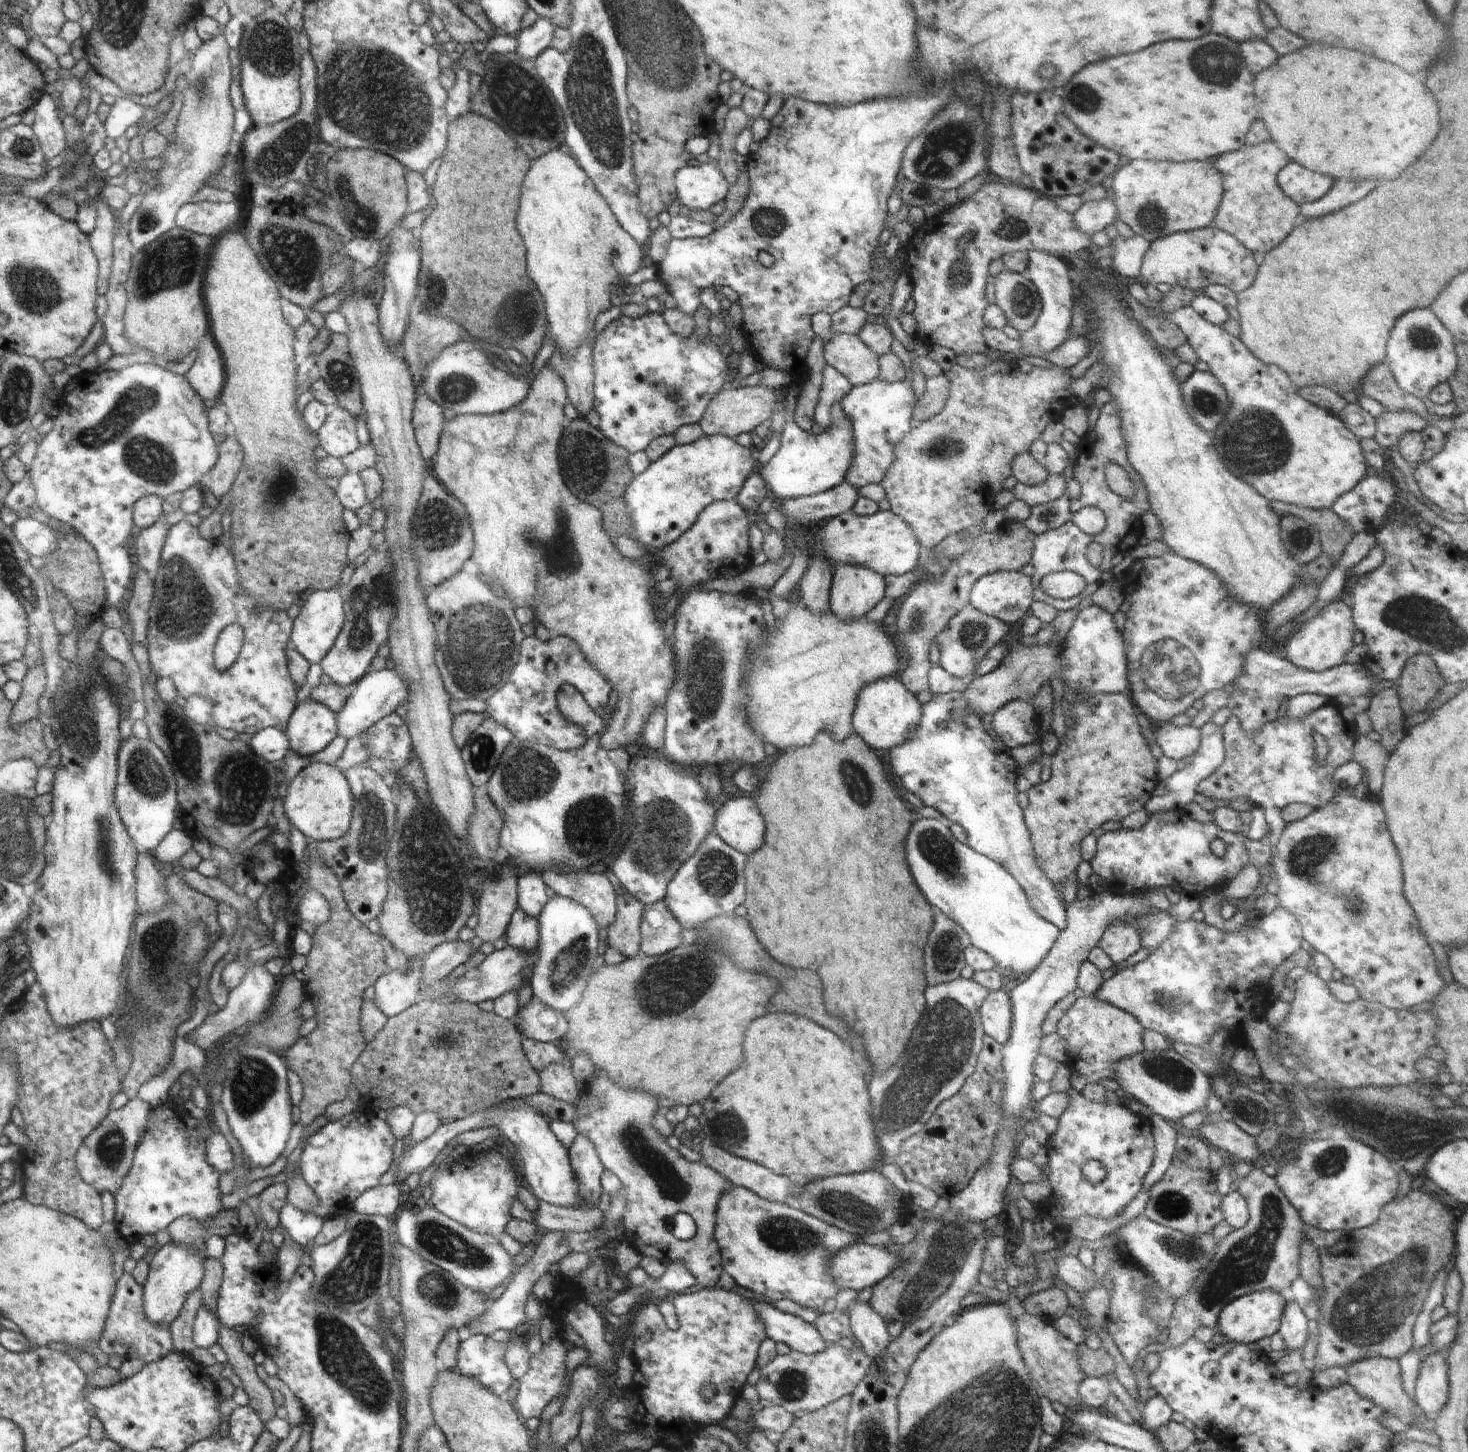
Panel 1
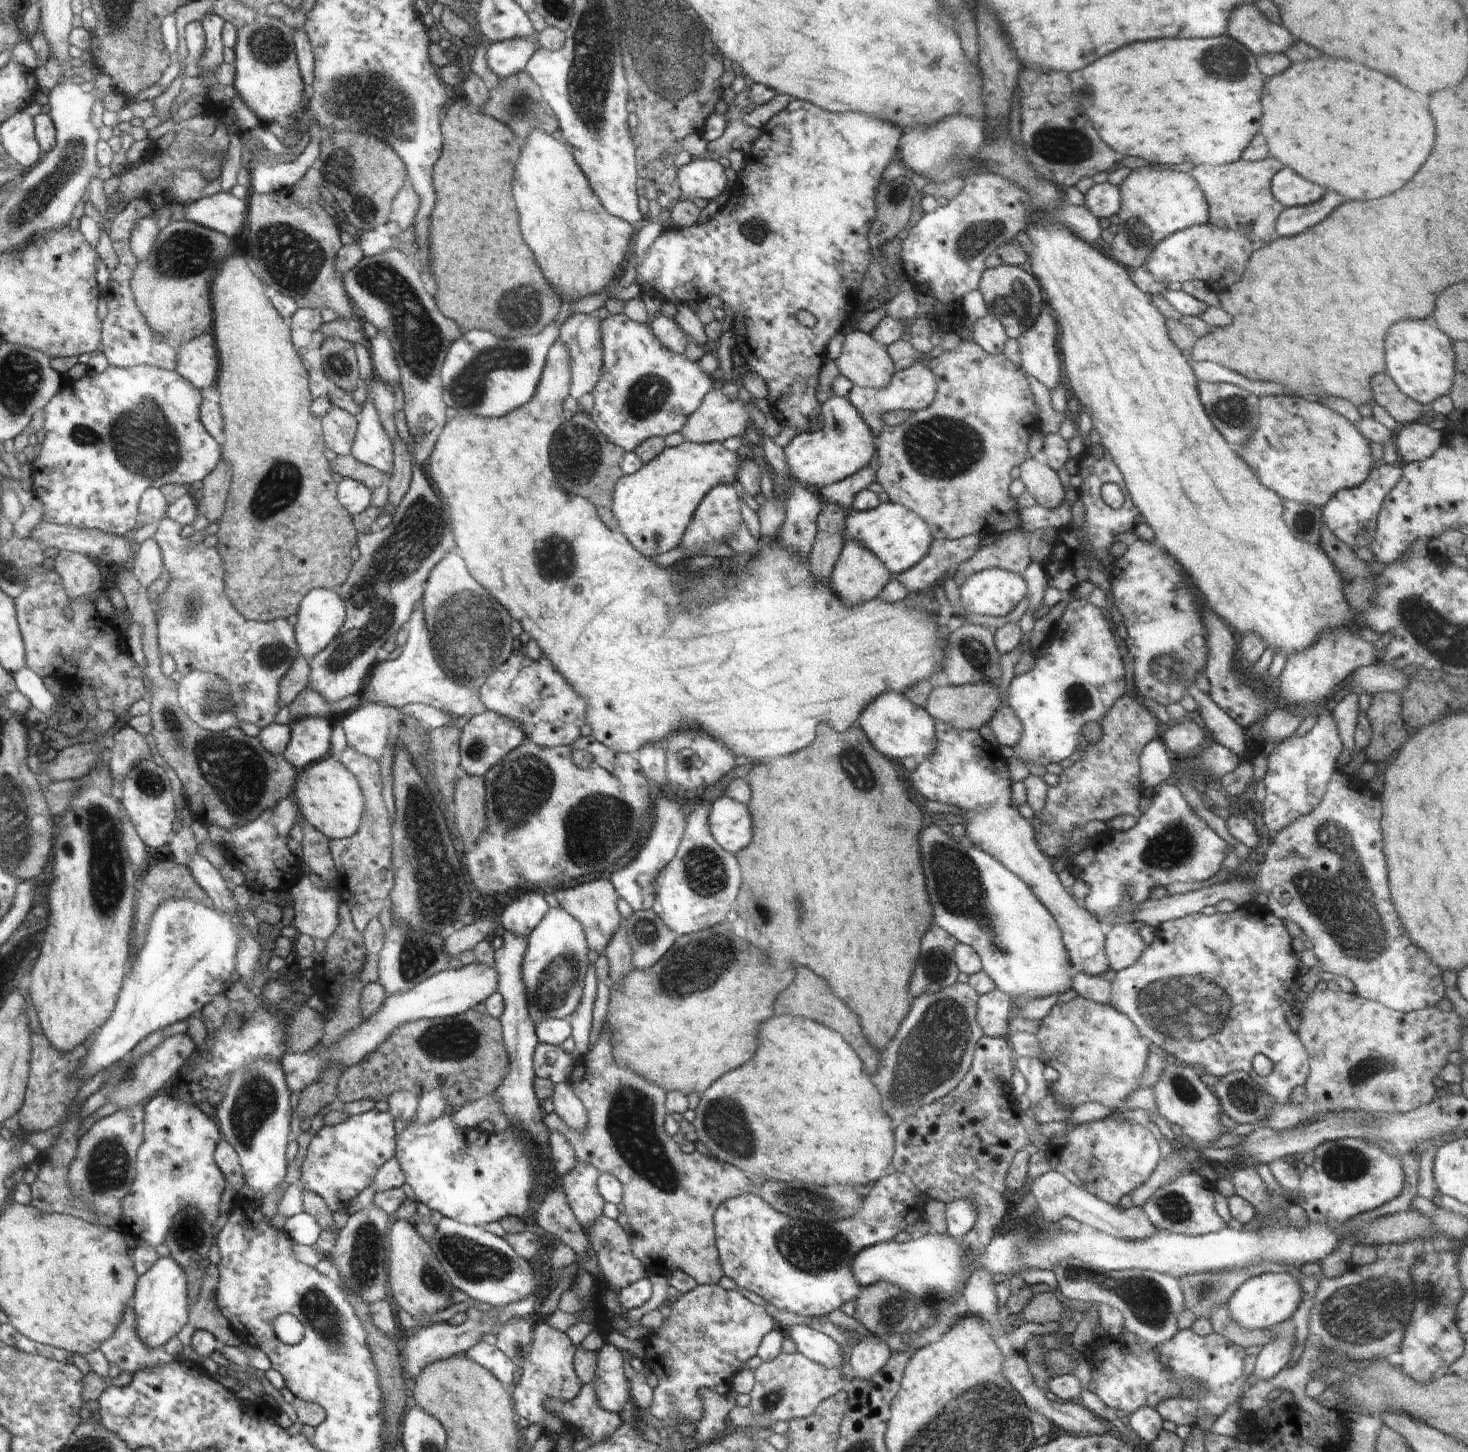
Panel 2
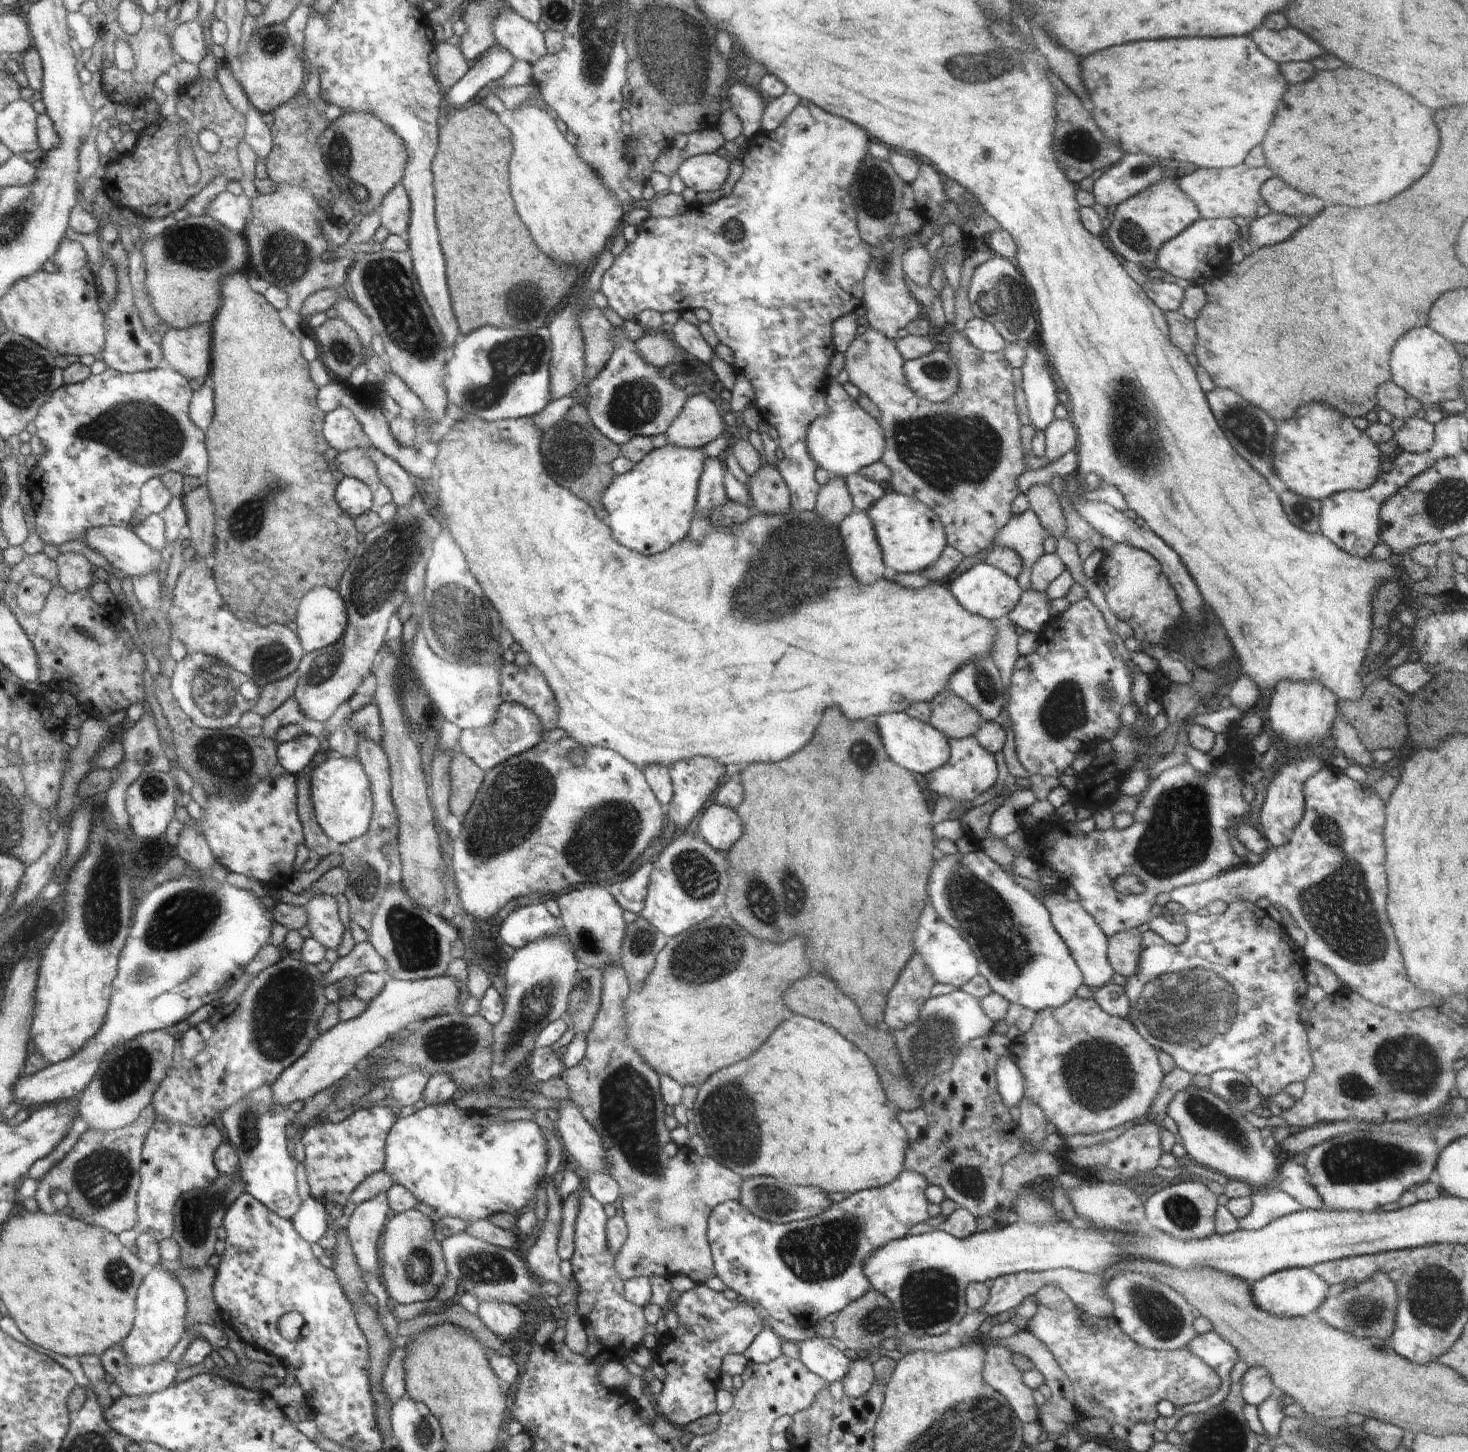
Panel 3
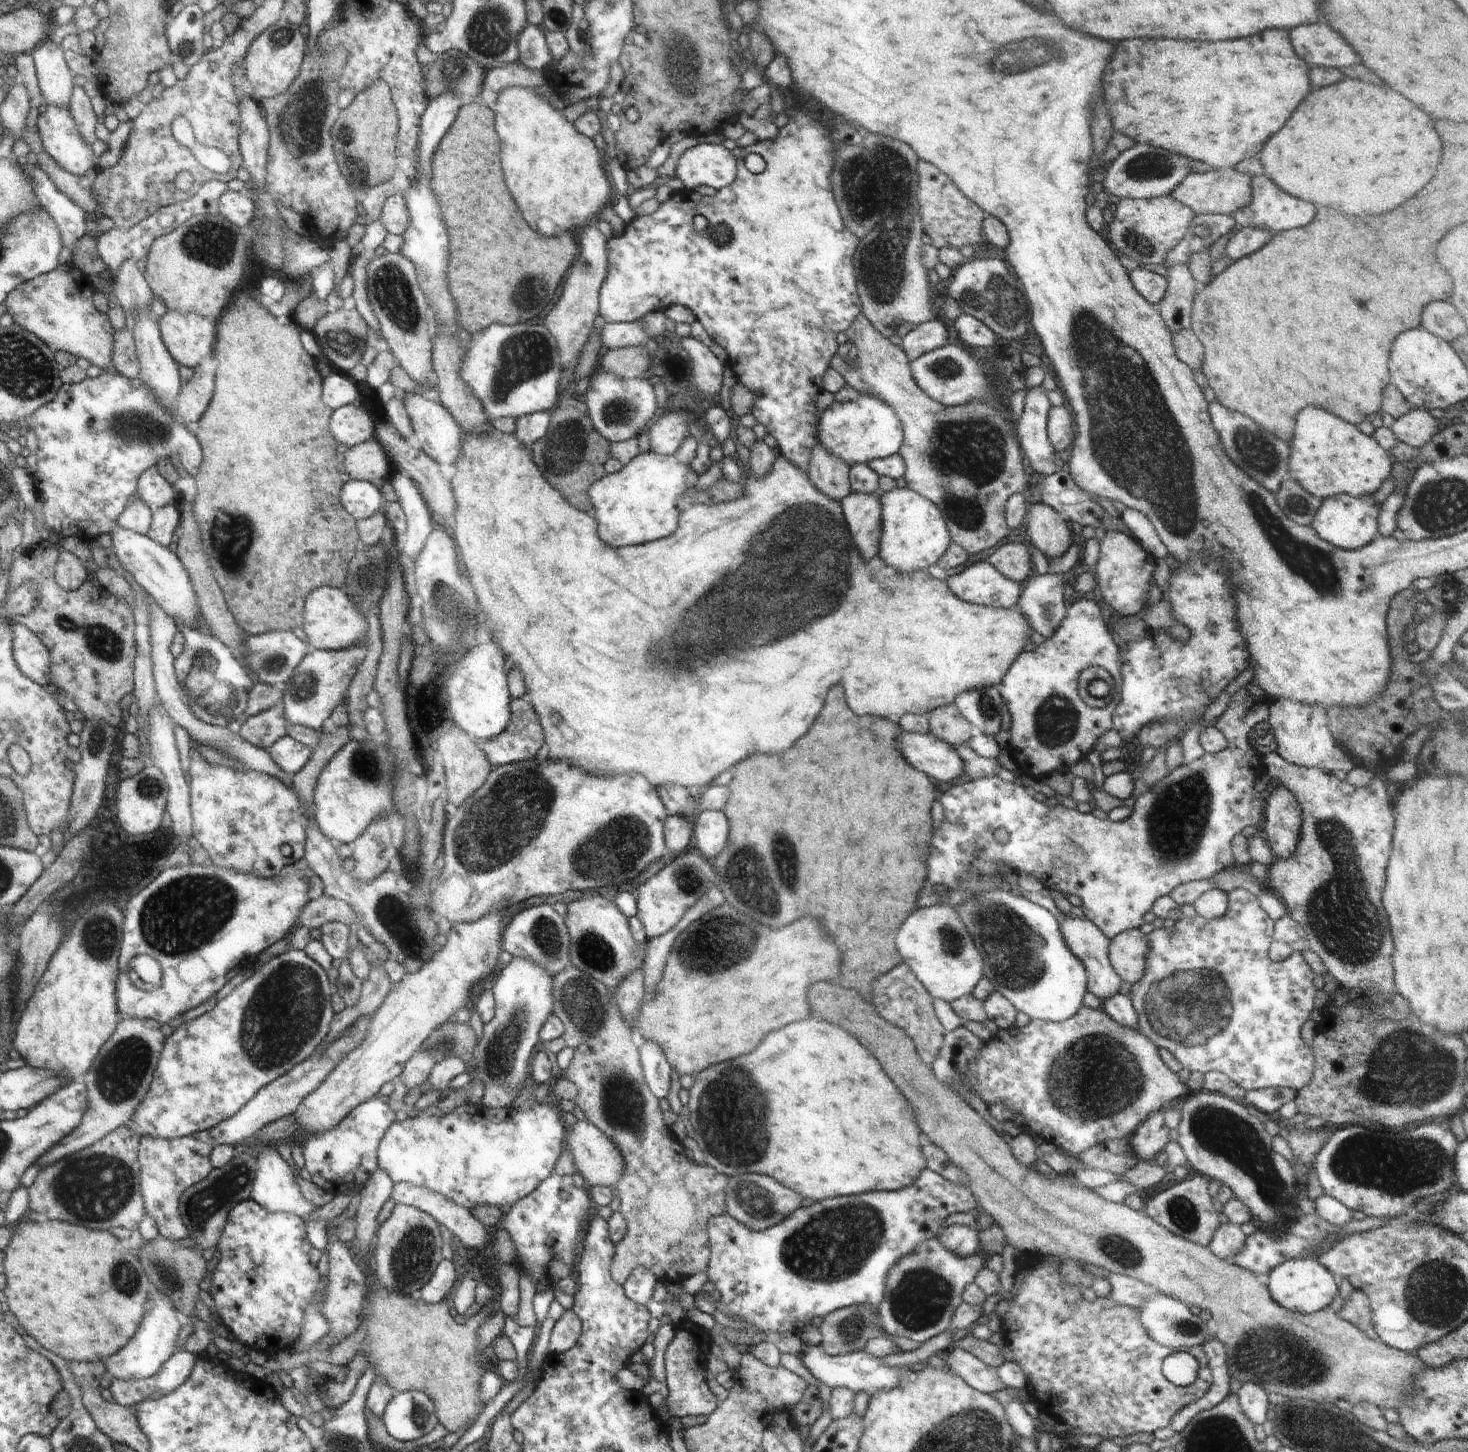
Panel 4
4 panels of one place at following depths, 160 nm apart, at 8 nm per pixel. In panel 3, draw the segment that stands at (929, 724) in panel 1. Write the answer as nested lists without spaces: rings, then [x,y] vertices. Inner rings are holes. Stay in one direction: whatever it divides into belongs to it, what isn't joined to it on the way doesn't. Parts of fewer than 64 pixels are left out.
[[[975,736],[964,739],[949,740],[951,756],[946,766],[940,770],[926,774],[930,790],[934,791],[937,798],[952,798],[952,800],[972,801],[980,794],[988,796],[995,786],[998,777],[996,758],[988,750],[984,750]],[[1046,892],[1041,901],[1050,914],[1054,929],[1064,940],[1072,959],[1079,966],[1083,984],[1089,986],[1092,990],[1096,990],[1110,983],[1115,971],[1107,960],[1108,937],[1104,935],[1094,918],[1082,909],[1079,902],[1071,902],[1065,894],[1060,894],[1060,892]]]

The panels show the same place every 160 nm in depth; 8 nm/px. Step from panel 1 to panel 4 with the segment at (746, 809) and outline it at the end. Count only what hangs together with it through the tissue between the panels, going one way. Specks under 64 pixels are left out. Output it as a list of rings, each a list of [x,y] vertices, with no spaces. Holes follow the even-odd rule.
[[[700,810],[693,826],[693,849],[709,861],[724,850],[728,842],[728,818],[723,811]]]

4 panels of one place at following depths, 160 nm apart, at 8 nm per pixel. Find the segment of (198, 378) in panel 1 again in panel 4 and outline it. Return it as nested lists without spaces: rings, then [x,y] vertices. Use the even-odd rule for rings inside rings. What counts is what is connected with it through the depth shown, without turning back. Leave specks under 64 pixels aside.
[[[169,309],[158,318],[163,342],[172,359],[180,366],[196,370],[200,360],[212,352],[216,328],[202,315],[194,312],[179,312]]]

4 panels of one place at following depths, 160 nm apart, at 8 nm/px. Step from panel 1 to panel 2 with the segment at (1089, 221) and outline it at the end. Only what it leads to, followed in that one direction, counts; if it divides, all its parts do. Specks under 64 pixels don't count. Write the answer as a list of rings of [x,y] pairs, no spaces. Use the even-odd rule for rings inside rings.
[[[1108,182],[1095,184],[1084,194],[1086,208],[1098,219],[1113,218],[1118,215],[1122,207],[1122,194],[1119,186],[1112,186]]]

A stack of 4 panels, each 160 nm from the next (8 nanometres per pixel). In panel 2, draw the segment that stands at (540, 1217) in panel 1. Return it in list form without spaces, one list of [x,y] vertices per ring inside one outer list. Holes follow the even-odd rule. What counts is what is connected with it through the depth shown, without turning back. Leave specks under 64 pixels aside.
[[[598,1216],[592,1226],[583,1228],[598,1258],[600,1273],[608,1285],[620,1289],[647,1278],[645,1270],[631,1252],[631,1238],[617,1220]]]

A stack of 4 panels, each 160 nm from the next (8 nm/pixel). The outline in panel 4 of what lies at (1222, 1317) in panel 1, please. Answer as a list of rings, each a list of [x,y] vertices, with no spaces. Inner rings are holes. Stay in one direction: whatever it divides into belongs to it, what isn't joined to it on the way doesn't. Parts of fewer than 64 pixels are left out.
[[[1313,1257],[1292,1258],[1270,1270],[1265,1279],[1272,1300],[1293,1312],[1311,1314],[1329,1308],[1331,1302],[1340,1294],[1343,1285],[1334,1279],[1332,1272]]]

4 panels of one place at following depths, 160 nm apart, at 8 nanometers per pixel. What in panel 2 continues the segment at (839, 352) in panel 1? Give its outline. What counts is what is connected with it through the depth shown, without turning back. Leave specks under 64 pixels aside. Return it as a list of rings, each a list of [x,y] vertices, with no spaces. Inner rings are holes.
[[[858,330],[845,336],[842,353],[835,361],[842,376],[867,388],[886,388],[897,371],[888,348]]]

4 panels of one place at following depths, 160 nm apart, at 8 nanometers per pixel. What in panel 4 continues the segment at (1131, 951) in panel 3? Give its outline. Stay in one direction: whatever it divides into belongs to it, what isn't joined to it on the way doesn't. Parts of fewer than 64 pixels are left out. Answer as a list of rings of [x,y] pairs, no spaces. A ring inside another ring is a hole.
[[[1139,929],[1120,932],[1111,939],[1110,964],[1121,981],[1134,985],[1145,978],[1148,946],[1146,935]]]

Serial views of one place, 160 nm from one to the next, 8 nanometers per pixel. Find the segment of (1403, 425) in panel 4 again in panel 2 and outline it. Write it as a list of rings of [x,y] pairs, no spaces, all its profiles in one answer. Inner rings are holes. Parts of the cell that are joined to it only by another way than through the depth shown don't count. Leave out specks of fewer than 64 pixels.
[[[1428,424],[1401,427],[1393,437],[1401,463],[1428,459],[1442,446],[1443,435],[1444,431],[1433,430]]]

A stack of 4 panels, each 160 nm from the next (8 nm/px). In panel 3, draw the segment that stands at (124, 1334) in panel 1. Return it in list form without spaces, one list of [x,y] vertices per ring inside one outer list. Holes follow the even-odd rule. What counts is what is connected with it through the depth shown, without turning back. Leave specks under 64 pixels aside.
[[[119,1344],[102,1354],[104,1371],[114,1378],[126,1396],[150,1396],[169,1388],[176,1381],[181,1366],[166,1359],[144,1368],[126,1364],[123,1349]]]

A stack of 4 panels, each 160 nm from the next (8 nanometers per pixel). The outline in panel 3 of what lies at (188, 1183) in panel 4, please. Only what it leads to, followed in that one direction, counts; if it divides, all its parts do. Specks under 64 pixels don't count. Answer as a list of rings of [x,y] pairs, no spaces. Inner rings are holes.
[[[155,1123],[147,1135],[142,1153],[138,1193],[139,1233],[148,1232],[156,1241],[172,1238],[175,1233],[175,1204],[178,1196],[190,1188],[206,1188],[219,1179],[215,1167],[215,1153],[226,1140],[218,1127],[211,1125],[186,1126],[186,1124]]]

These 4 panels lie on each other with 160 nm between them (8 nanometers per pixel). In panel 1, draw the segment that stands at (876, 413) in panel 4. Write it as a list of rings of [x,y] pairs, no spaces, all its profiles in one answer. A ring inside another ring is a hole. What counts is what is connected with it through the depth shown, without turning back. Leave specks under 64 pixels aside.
[[[792,382],[783,398],[786,425],[780,437],[780,448],[768,463],[760,467],[758,474],[774,492],[776,501],[817,495],[845,481],[847,470],[855,457],[855,440],[851,422],[840,403],[831,407],[831,423],[822,434],[809,434],[793,419],[797,403],[798,385]]]

